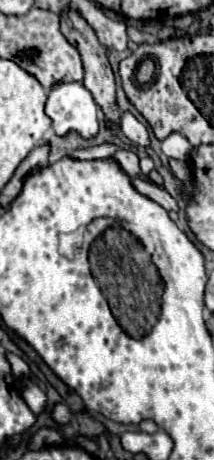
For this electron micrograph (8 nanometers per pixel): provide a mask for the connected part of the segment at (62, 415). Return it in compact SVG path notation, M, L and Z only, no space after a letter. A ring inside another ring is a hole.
M57 403L52 413L52 417L59 426L63 426L71 422L74 414L65 403Z

